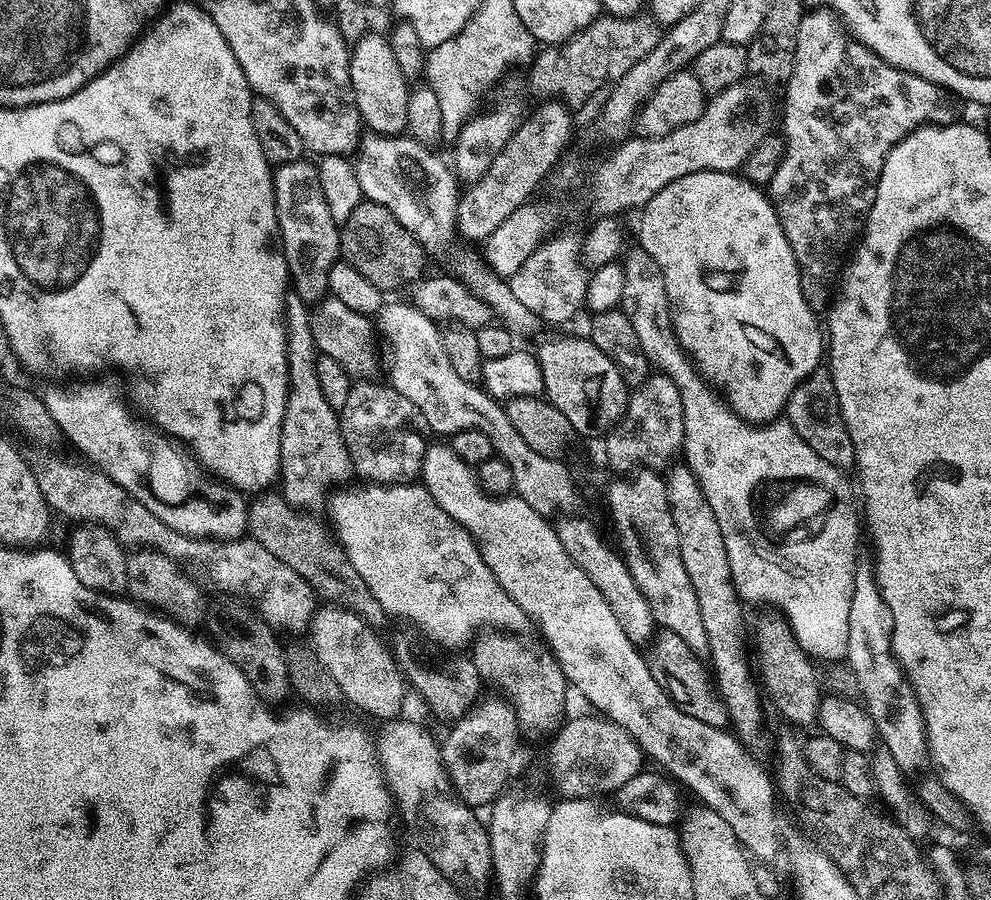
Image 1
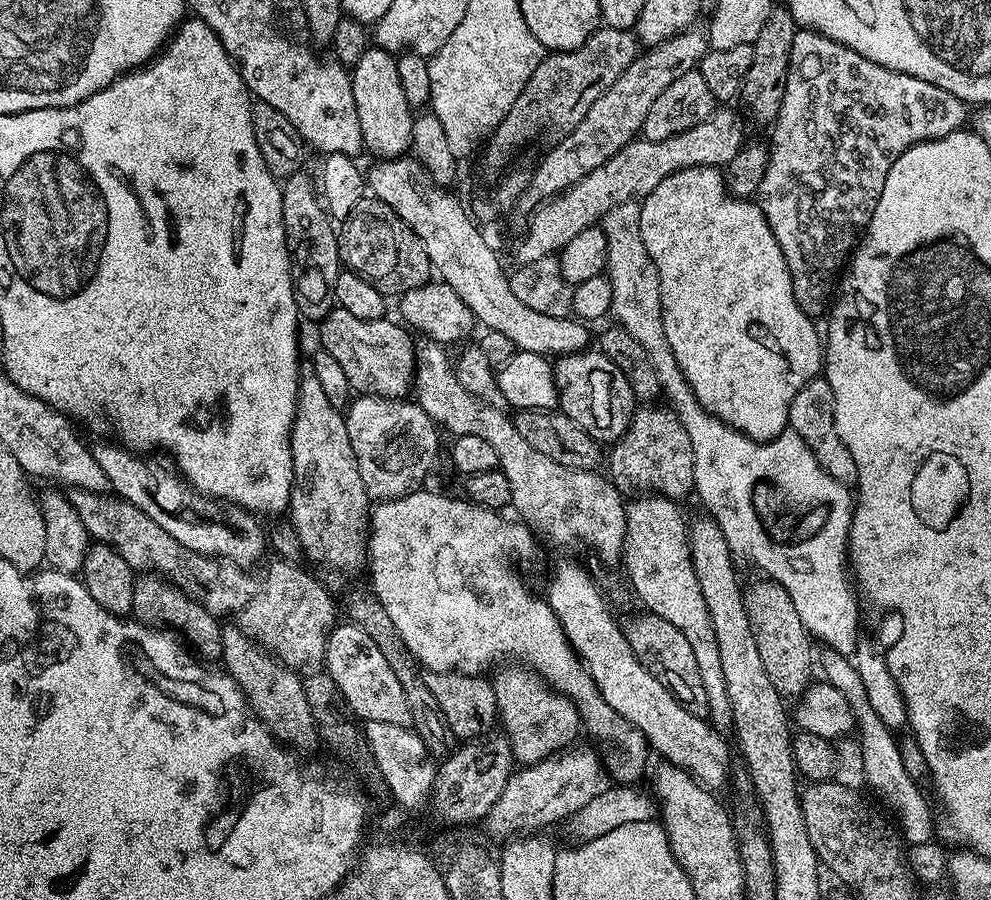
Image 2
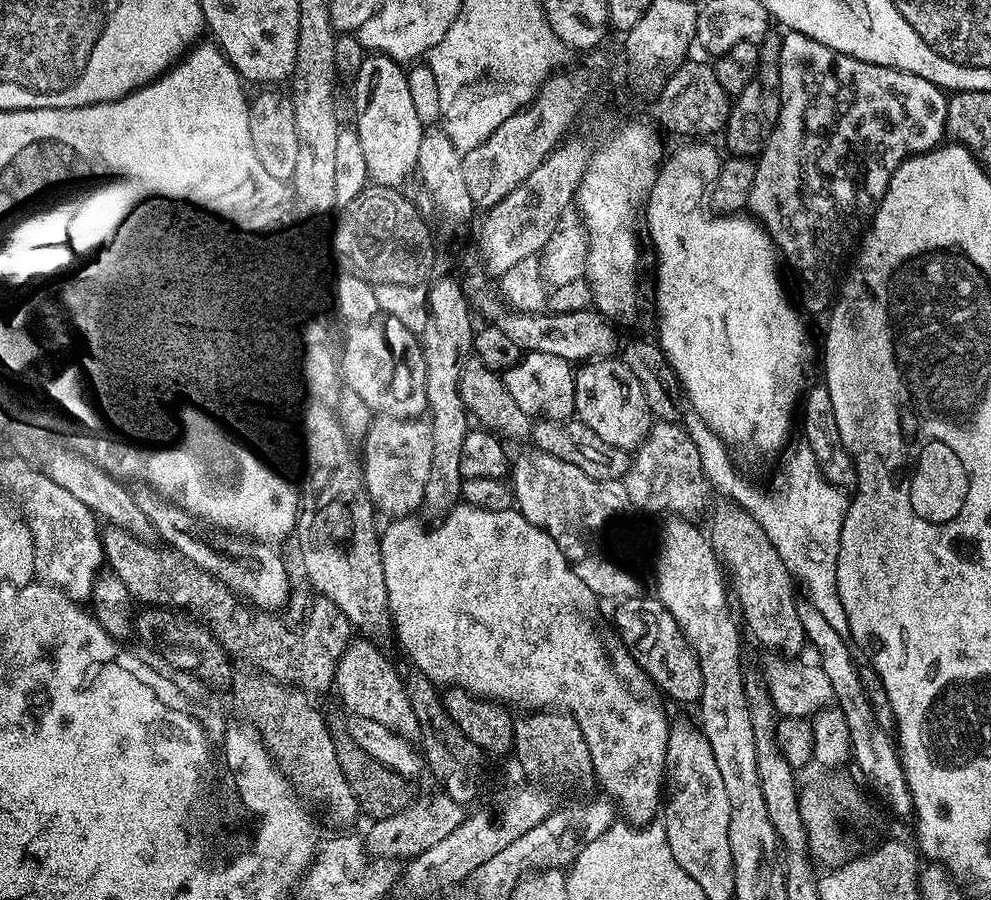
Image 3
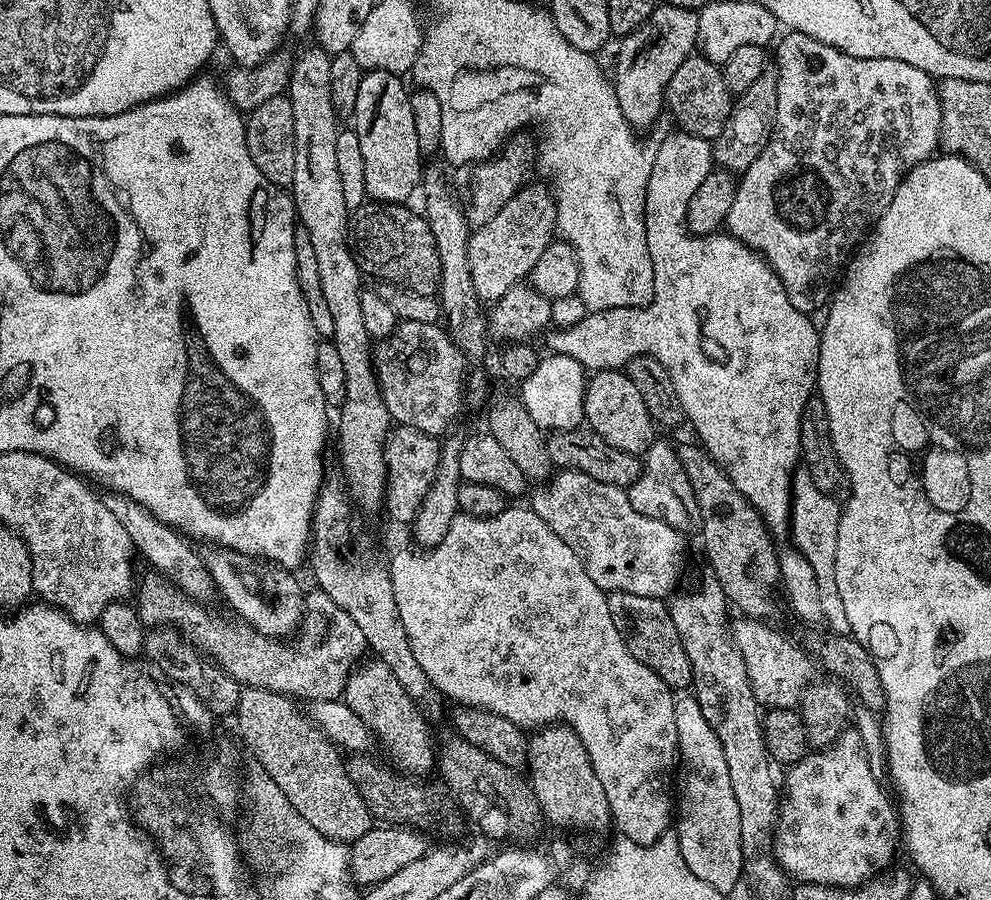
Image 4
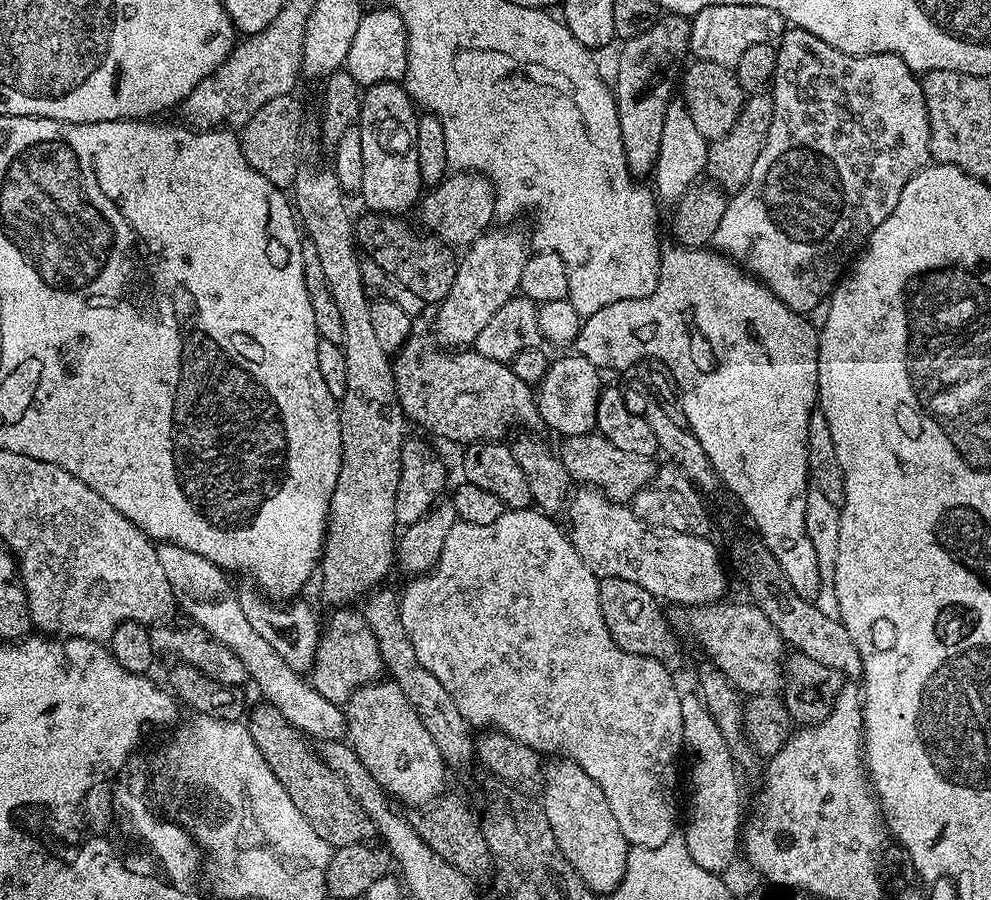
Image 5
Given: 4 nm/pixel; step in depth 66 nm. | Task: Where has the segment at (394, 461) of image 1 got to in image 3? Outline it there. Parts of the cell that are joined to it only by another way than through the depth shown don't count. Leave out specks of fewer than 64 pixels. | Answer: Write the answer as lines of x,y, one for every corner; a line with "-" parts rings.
381,415
373,419
366,435
363,437
362,467
364,470
364,485
372,500
372,507
377,513
388,515
388,518
406,516
415,513
423,505
423,495
426,493
426,480
430,473
430,462
433,461
434,438
431,423
420,418
405,418
403,416

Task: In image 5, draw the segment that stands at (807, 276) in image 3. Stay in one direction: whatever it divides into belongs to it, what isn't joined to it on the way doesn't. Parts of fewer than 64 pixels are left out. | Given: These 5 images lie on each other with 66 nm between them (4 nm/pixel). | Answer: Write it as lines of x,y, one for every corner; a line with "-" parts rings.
789,27
787,31
784,37
783,35
779,37
780,44
778,43
776,48
776,73
772,75
770,85
774,118
770,122
770,134
766,138
766,146
762,146
762,154
758,154
754,170
750,170
750,182
746,182
746,186
729,199
726,214
722,214
718,230
714,230
711,247
722,257
743,269
747,275
765,284
787,308
808,314
836,287
846,265
857,255
858,249
872,235
872,231
882,226
882,222
886,222
886,218
894,214
894,206
898,206
898,198
902,198
902,186
906,186
912,175
929,163
928,111
924,105
923,85
912,69
906,66
906,62
902,62
902,58
894,54
869,56
846,54
801,28

